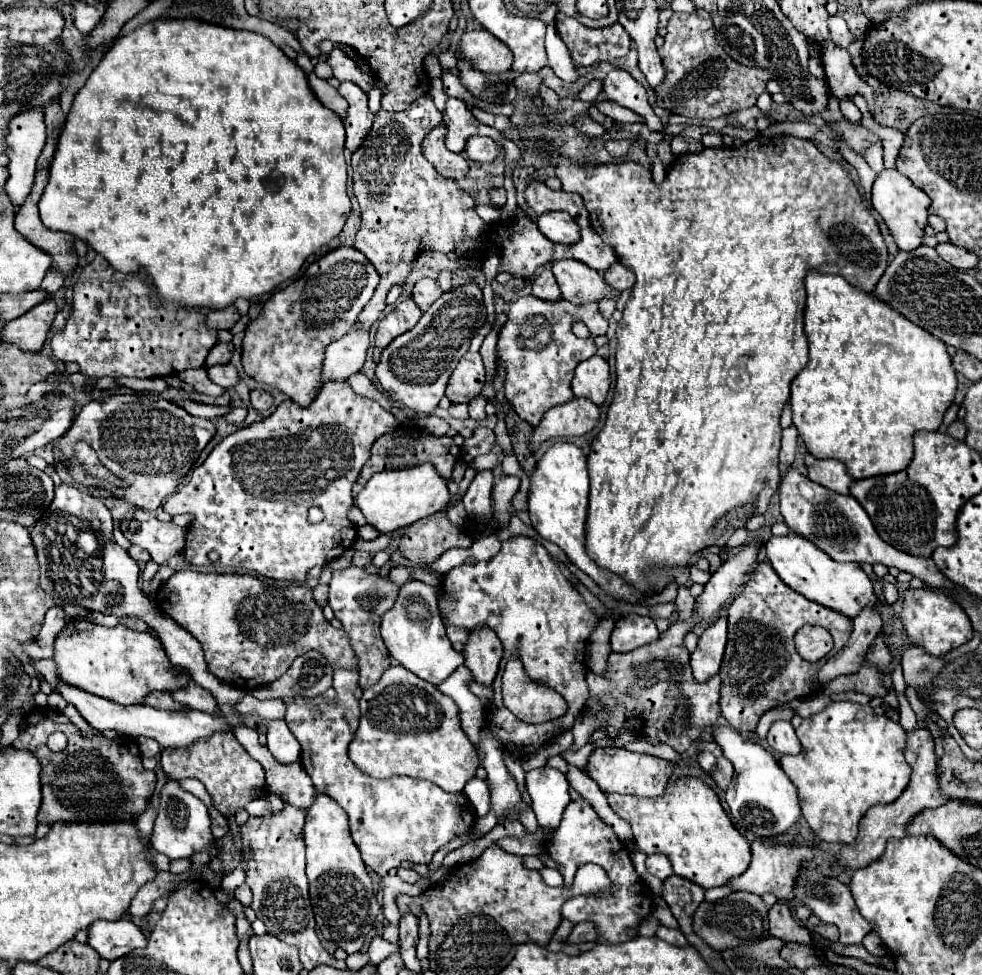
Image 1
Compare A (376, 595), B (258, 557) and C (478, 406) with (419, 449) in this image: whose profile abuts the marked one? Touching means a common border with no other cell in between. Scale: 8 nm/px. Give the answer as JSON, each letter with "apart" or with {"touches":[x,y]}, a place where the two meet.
{"A":"apart","B":{"touches":[371,448]},"C":"apart"}

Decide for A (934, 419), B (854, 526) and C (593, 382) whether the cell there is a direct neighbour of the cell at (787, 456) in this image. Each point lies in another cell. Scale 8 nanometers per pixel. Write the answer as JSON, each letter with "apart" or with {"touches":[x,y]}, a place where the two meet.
{"A":{"touches":[797,429]},"B":{"touches":[785,471]},"C":"apart"}

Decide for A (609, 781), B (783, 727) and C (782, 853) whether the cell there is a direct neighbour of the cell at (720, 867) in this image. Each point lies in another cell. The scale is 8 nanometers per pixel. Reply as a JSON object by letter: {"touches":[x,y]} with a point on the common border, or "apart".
{"A":{"touches":[640,796]},"B":"apart","C":{"touches":[747,866]}}

